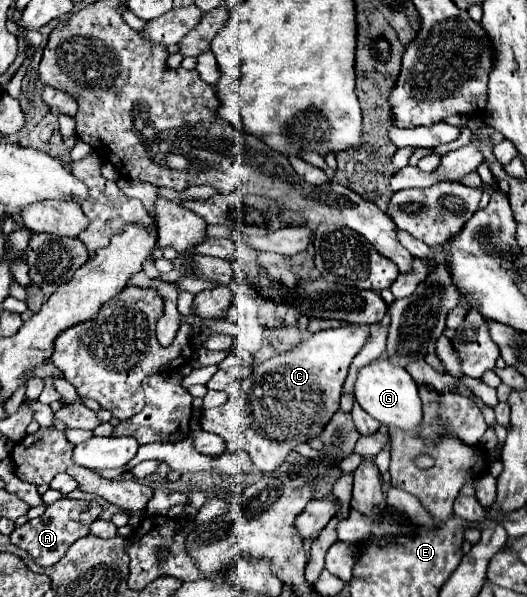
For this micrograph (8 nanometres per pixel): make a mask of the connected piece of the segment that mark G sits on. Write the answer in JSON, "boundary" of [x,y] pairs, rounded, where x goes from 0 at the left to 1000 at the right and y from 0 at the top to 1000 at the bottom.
{"boundary":[[[713,600],[679,620],[672,667],[702,697],[710,697],[729,714],[774,720],[774,717],[786,717],[789,710],[797,710],[797,704],[801,704],[793,643],[763,613],[748,613],[729,600]]]}

